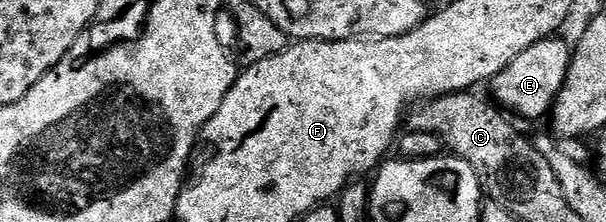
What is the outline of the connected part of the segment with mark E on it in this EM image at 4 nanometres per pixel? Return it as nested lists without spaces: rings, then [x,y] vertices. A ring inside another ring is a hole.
[[[558,39],[542,40],[533,43],[525,51],[521,51],[505,71],[501,71],[490,82],[489,88],[495,92],[494,100],[504,110],[516,109],[523,117],[535,121],[538,117],[546,118],[550,114],[557,95],[563,90],[567,72],[571,66],[573,52],[570,44],[566,45]]]

